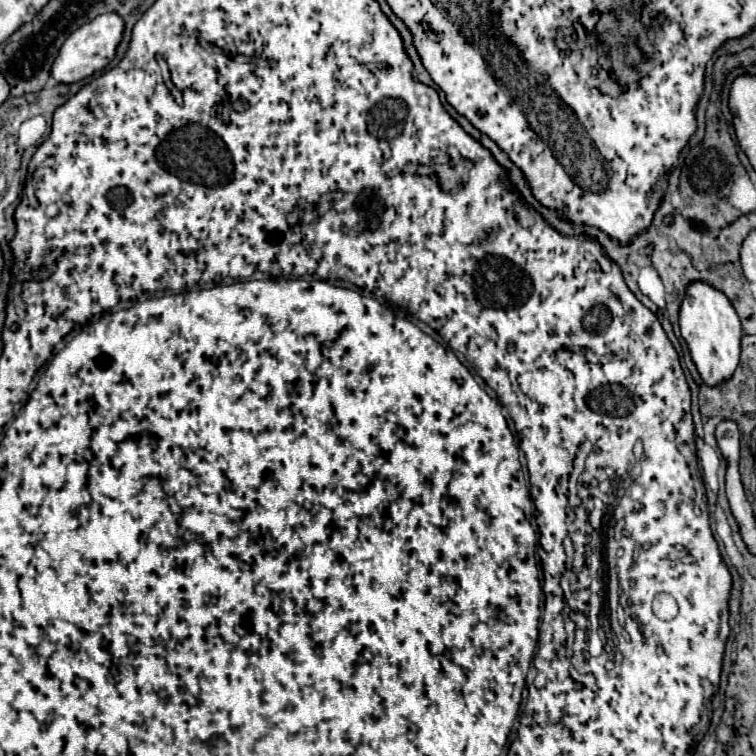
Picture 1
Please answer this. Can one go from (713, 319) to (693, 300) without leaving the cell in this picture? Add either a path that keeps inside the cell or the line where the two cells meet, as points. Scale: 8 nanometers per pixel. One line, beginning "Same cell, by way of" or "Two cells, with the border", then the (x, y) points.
Same cell, by way of (703, 311)

